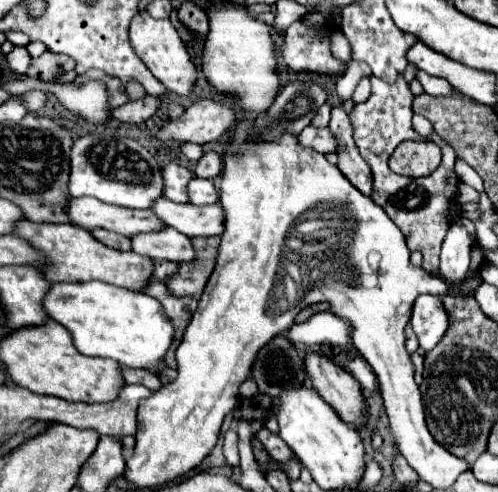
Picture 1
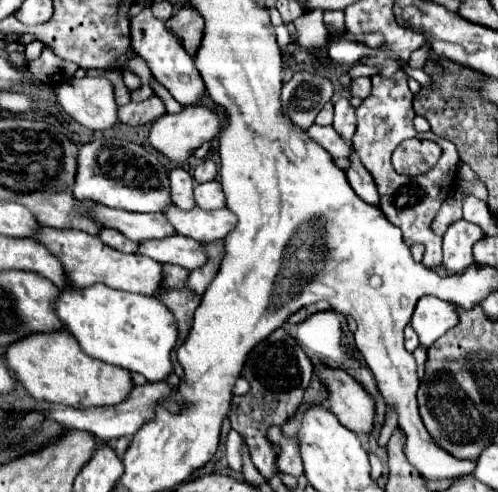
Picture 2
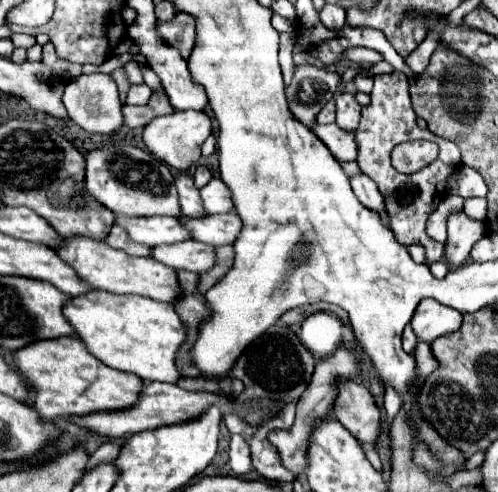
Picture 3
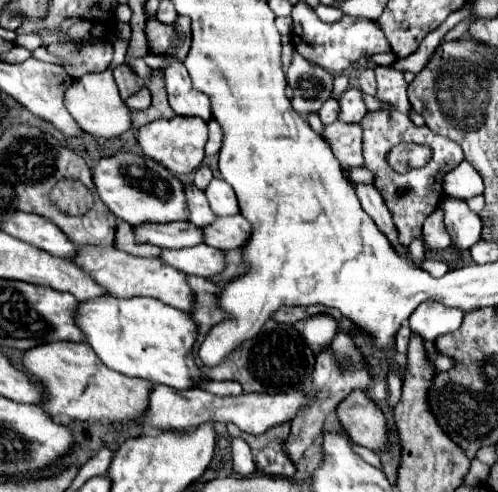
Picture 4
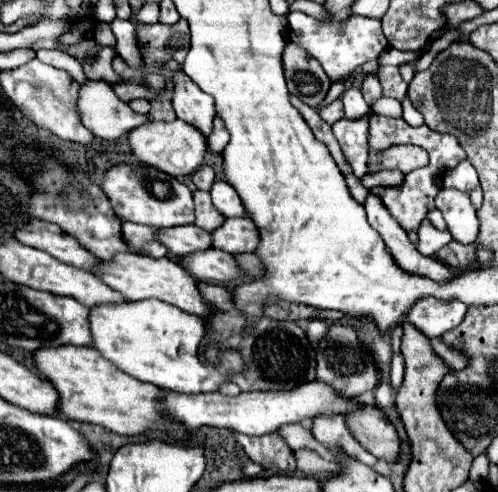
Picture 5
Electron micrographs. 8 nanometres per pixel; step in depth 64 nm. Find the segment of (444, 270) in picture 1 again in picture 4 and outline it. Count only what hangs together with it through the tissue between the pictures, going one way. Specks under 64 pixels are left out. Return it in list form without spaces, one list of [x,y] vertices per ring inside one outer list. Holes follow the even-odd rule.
[[[444,196],[440,200],[440,208],[444,210],[444,224],[452,238],[454,252],[460,256],[480,240],[482,220],[468,208],[466,200],[462,198]]]

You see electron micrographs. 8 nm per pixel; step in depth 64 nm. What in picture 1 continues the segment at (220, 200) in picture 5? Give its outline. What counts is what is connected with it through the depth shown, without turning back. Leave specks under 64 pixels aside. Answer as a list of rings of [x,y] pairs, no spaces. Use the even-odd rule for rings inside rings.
[[[194,176],[190,180],[190,184],[188,184],[188,196],[190,196],[190,202],[196,204],[196,206],[206,206],[206,204],[220,202],[218,190],[216,190],[214,182],[198,178],[198,176]]]

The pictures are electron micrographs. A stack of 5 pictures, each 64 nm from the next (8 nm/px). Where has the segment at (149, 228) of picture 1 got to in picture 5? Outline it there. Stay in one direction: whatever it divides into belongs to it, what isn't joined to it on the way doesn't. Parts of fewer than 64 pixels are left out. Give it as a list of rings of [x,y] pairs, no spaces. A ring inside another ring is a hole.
[[[180,226],[180,228],[162,228],[158,230],[160,242],[168,248],[168,252],[176,258],[188,256],[192,252],[214,248],[210,232],[204,232],[198,226]]]

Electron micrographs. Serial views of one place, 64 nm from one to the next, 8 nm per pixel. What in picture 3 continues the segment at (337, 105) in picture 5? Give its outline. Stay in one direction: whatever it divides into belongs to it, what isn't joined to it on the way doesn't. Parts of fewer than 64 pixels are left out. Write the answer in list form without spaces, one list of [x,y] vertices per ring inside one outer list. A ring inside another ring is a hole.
[[[330,100],[330,102],[320,110],[316,122],[318,122],[318,124],[330,124],[330,122],[334,122],[334,118],[336,118],[336,106],[334,106],[334,100]]]

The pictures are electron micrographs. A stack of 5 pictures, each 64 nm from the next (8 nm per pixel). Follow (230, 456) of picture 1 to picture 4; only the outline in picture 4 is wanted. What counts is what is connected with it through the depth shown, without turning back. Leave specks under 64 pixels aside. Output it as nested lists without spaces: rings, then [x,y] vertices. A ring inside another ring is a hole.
[[[240,438],[232,440],[232,460],[234,460],[234,472],[238,476],[250,476],[250,474],[256,472],[256,464],[252,460],[250,448]]]

